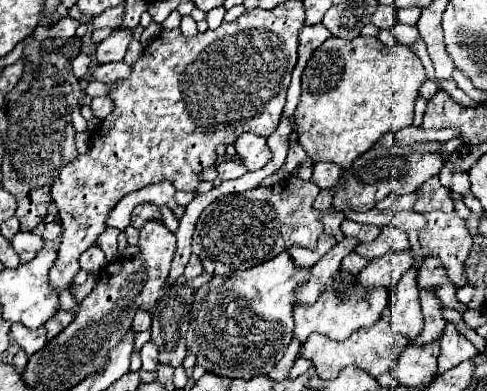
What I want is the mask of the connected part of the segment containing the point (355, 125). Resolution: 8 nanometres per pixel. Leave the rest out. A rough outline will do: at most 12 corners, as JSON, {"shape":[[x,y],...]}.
{"shape":[[329,37],[293,115],[311,161],[349,169],[413,123],[409,45]]}

